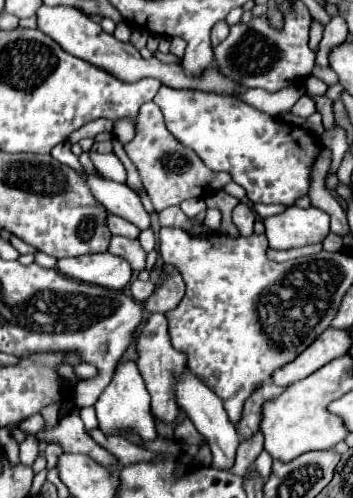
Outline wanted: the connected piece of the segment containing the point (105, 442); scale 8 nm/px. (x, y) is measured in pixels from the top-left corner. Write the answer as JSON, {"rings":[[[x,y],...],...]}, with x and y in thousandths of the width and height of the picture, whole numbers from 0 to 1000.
{"rings":[[[269,859],[246,865],[252,873],[286,896],[297,898],[312,910],[320,910],[346,934],[382,932],[394,928],[436,928],[442,912],[425,908],[391,894],[382,894],[348,878],[303,878],[280,863]]]}

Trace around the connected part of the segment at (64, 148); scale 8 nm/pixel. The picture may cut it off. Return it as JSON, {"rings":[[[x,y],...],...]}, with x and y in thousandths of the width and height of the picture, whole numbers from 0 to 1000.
{"rings":[[[184,283],[184,287],[173,287],[173,291],[161,291],[150,303],[144,303],[144,311],[167,323],[167,327],[178,327],[178,331],[195,331],[201,339],[212,339],[212,343],[224,343],[224,323],[218,323],[218,315],[207,311],[207,303],[201,303],[201,287],[195,283]]]}

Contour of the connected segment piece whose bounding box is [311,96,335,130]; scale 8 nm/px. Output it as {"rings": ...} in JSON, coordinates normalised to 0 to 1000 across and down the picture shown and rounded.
{"rings":[[[881,193],[881,197],[892,203],[898,223],[912,231],[918,257],[938,259],[949,247],[941,201],[926,193]]]}

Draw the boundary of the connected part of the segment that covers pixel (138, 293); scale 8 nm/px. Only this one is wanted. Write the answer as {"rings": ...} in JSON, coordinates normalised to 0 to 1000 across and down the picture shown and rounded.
{"rings":[[[382,560],[377,568],[371,568],[371,588],[377,588],[377,596],[388,600],[388,604],[405,604],[405,600],[416,600],[428,588],[433,588],[433,580],[439,580],[439,572],[428,568],[428,564],[399,564],[399,560]]]}

